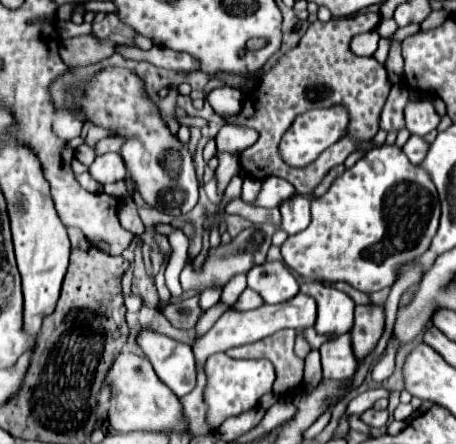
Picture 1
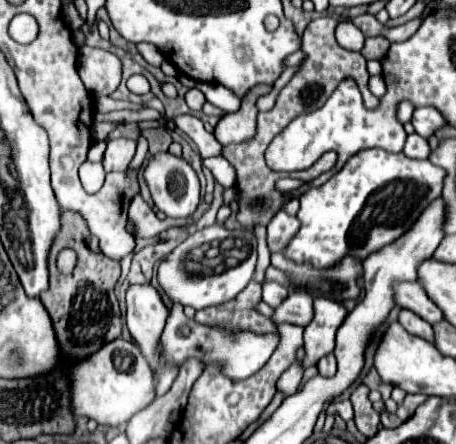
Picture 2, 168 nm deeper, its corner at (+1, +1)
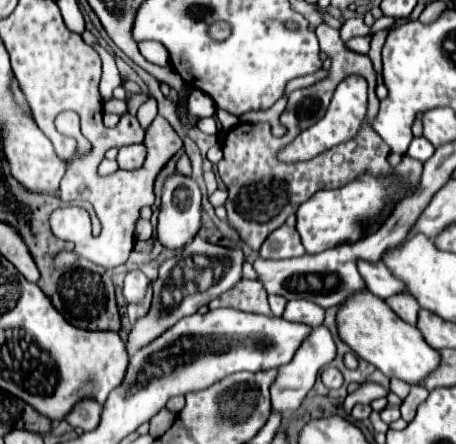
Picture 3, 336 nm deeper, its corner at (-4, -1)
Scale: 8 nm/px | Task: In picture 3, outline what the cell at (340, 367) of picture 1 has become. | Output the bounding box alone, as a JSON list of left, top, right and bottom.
[321,366,343,390]

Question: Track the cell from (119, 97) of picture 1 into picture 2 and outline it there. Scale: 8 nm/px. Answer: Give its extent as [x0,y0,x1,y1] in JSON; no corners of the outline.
[144,152,200,218]

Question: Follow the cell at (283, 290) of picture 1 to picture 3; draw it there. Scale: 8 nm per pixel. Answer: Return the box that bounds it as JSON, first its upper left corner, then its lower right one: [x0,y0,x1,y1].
[269,294,287,316]

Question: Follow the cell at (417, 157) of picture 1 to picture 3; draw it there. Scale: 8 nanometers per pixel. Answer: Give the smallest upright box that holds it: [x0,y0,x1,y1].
[407,136,435,162]

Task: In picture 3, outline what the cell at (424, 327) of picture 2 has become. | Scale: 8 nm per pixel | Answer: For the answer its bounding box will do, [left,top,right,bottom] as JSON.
[385,294,419,326]

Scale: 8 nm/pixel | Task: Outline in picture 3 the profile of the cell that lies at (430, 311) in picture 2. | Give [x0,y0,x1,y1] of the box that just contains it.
[359,260,409,300]

